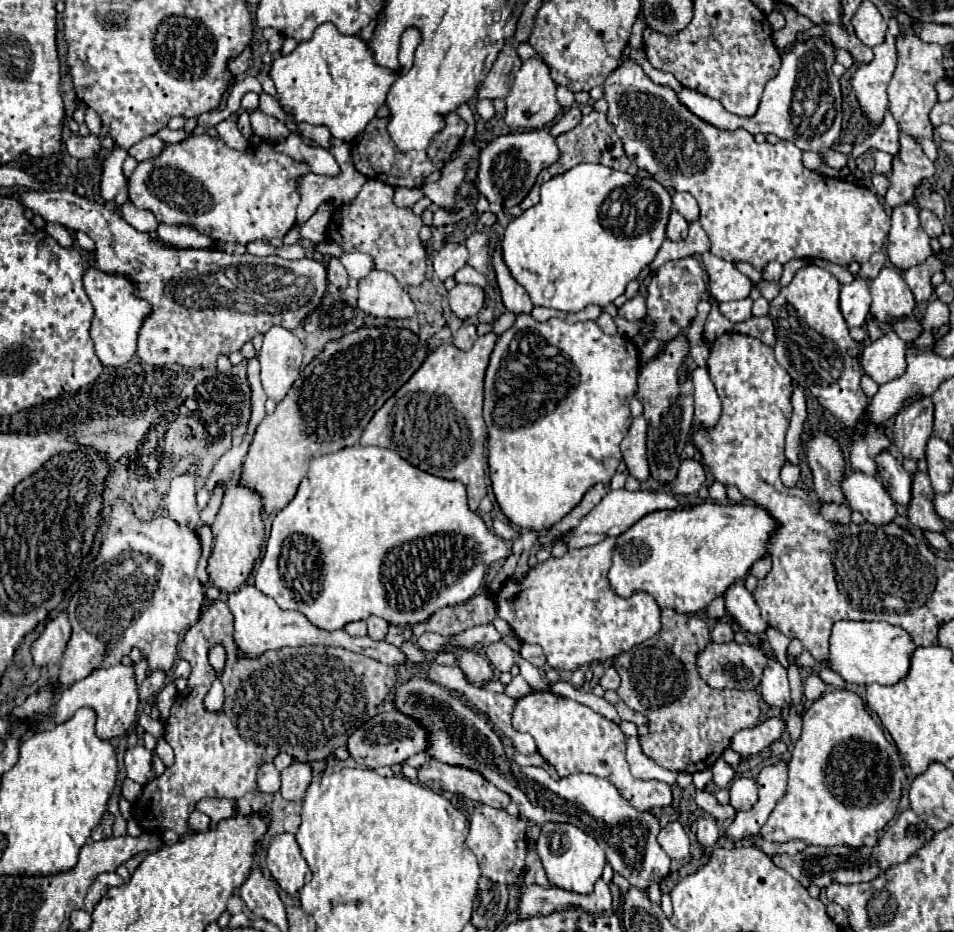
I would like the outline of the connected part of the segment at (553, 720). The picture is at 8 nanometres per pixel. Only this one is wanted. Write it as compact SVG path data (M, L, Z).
M529 693L521 697L513 711L513 727L521 733L533 735L537 743L537 751L543 755L543 759L553 765L559 773L559 777L571 775L571 773L591 773L597 777L609 779L619 793L631 801L637 809L655 809L655 807L667 807L673 803L673 793L667 783L661 781L641 781L635 779L629 773L629 765L625 761L625 743L627 737L621 733L619 725L613 721L607 721L593 709L559 697L555 693Z

